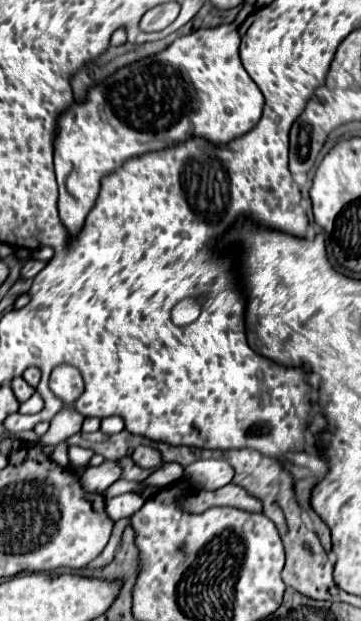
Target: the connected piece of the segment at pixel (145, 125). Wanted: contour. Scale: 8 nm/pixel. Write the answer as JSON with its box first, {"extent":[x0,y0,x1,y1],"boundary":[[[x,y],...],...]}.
{"extent":[55,24,263,240],"boundary":[[[223,24],[209,30],[197,30],[189,36],[177,38],[167,50],[153,58],[139,60],[121,68],[109,76],[103,84],[93,86],[83,104],[75,104],[61,114],[61,128],[55,140],[55,174],[59,184],[59,218],[75,240],[85,226],[93,202],[101,192],[101,182],[107,174],[113,174],[125,160],[145,154],[149,150],[161,150],[165,146],[177,146],[179,140],[203,138],[211,144],[227,144],[249,132],[263,114],[263,94],[251,80],[239,60],[239,34],[237,24]]]}

